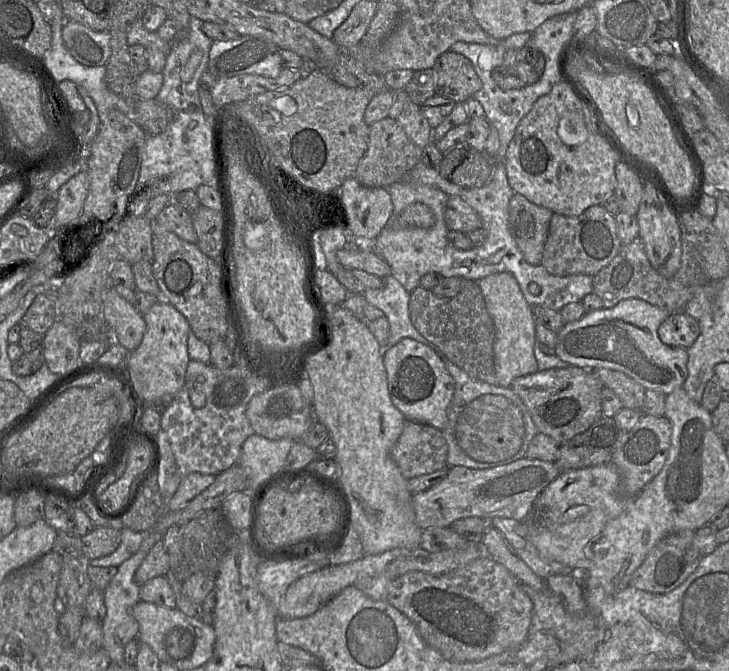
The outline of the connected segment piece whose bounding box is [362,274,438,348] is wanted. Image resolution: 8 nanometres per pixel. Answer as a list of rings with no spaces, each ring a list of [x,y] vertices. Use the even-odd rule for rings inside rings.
[[[391,274],[381,279],[383,279],[383,284],[380,288],[368,289],[364,291],[362,295],[370,305],[382,310],[389,322],[389,337],[387,348],[393,347],[403,338],[411,338],[428,347],[429,344],[431,344],[438,348],[435,344],[424,338],[413,326],[409,314],[410,293]]]

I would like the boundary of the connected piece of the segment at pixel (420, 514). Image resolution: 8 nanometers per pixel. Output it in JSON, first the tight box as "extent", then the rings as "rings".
{"extent":[413,457,561,530],"rings":[[[526,457],[489,469],[450,467],[447,476],[439,484],[426,491],[413,493],[416,524],[426,530],[450,527],[453,522],[468,517],[525,520],[539,494],[560,474],[561,470],[555,462]]]}

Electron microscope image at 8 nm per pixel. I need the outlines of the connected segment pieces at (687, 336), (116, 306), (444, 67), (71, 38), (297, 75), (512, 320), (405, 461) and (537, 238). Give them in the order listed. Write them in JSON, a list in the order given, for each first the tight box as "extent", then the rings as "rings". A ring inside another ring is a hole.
[{"extent":[658,312,699,349],"rings":[[[684,312],[671,314],[658,328],[660,340],[670,347],[688,349],[699,334],[699,319],[695,319]]]},{"extent":[102,285,146,351],"rings":[[[109,285],[103,292],[102,317],[116,333],[117,342],[128,351],[133,351],[143,339],[146,324],[143,315],[122,298],[114,287]]]},{"extent":[432,53,483,103],"rings":[[[442,53],[432,68],[436,74],[437,94],[456,103],[464,103],[483,86],[471,60],[460,53]]]},{"extent":[62,20,111,66],"rings":[[[67,20],[62,39],[71,55],[85,66],[106,65],[111,55],[109,30],[94,31],[79,22]]]},{"extent":[211,67,303,108],"rings":[[[283,67],[276,78],[256,74],[242,74],[218,79],[211,88],[213,103],[219,108],[240,102],[267,91],[287,88],[303,76],[302,71]]]},{"extent":[478,272,539,387],"rings":[[[509,272],[492,274],[479,280],[478,285],[495,326],[494,369],[496,380],[499,386],[511,387],[516,378],[539,371],[534,354],[536,317],[513,274]]]},{"extent":[391,420,448,480],"rings":[[[406,420],[403,431],[391,449],[391,457],[402,475],[410,480],[447,467],[448,445],[437,428],[417,421]]]},{"extent":[509,193,554,265],"rings":[[[514,193],[509,203],[509,229],[524,259],[531,265],[540,265],[554,213]]]}]

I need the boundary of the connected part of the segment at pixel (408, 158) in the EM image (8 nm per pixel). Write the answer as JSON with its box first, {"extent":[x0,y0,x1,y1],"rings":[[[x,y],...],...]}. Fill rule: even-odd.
{"extent":[354,117,422,187],"rings":[[[386,117],[370,125],[368,148],[354,177],[366,187],[384,187],[402,180],[421,161],[422,149],[405,133],[396,119]]]}

